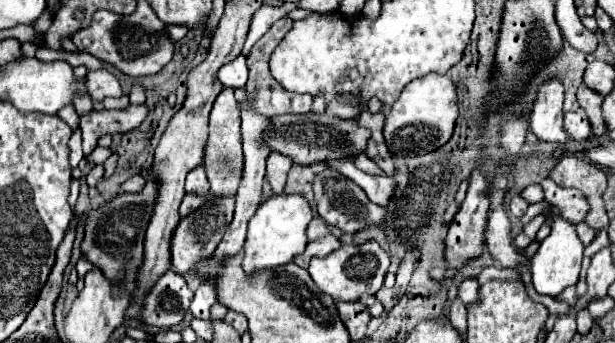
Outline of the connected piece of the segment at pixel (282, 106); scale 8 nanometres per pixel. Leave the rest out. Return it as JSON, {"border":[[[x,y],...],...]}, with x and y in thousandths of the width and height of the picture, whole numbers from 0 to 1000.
{"border":[[[457,52],[450,58],[437,93],[411,134],[408,157],[402,163],[402,198],[405,198],[405,233],[398,245],[398,257],[382,262],[382,286],[389,303],[395,303],[398,292],[405,292],[405,303],[411,309],[411,321],[418,332],[431,332],[431,338],[447,338],[447,332],[480,332],[480,309],[486,292],[499,292],[499,274],[476,274],[467,268],[457,245],[447,239],[447,227],[437,210],[437,146],[444,146],[444,134],[450,134],[463,99],[473,87],[473,58],[470,52]]]}

